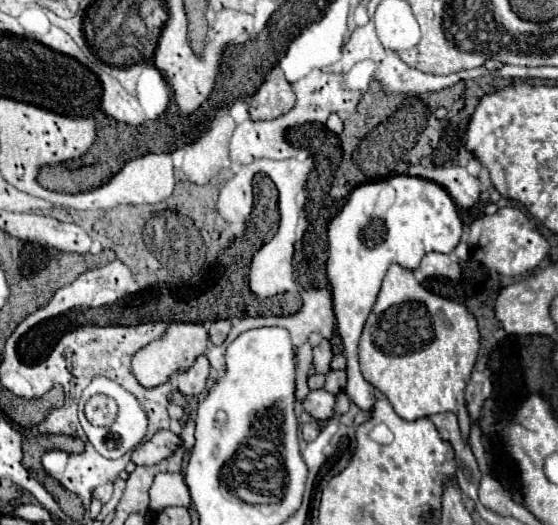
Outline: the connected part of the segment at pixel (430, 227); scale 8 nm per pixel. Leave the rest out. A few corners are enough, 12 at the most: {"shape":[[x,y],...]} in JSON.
{"shape":[[429,179],[355,187],[329,223],[345,395],[371,411],[357,345],[387,267],[451,253],[463,223]]}

